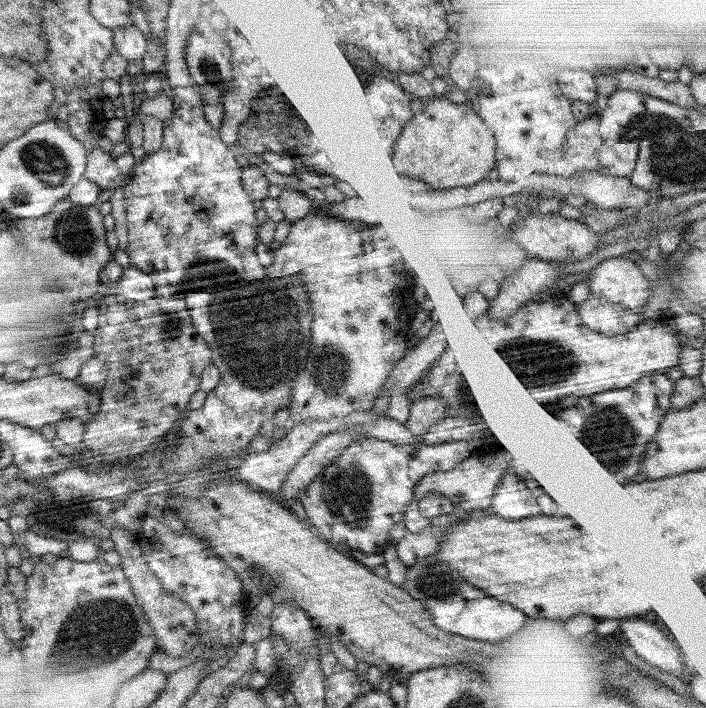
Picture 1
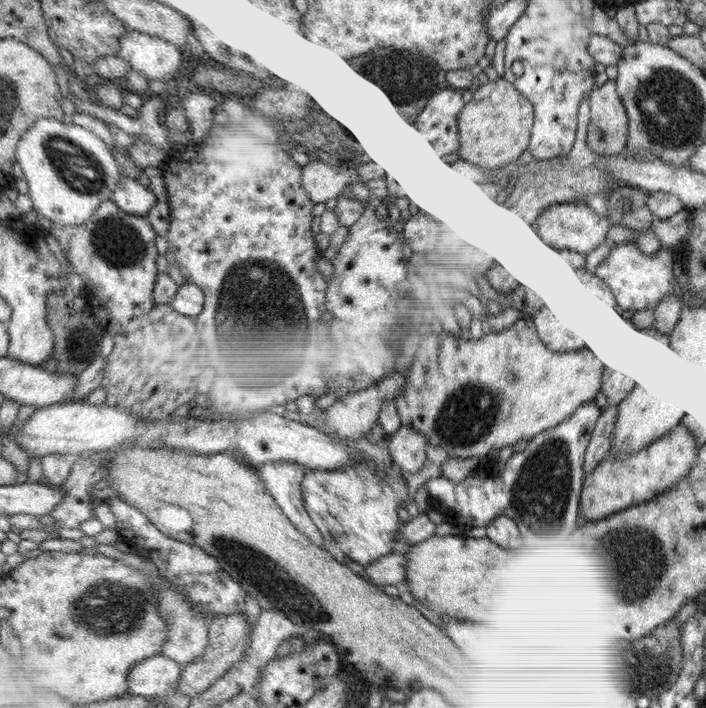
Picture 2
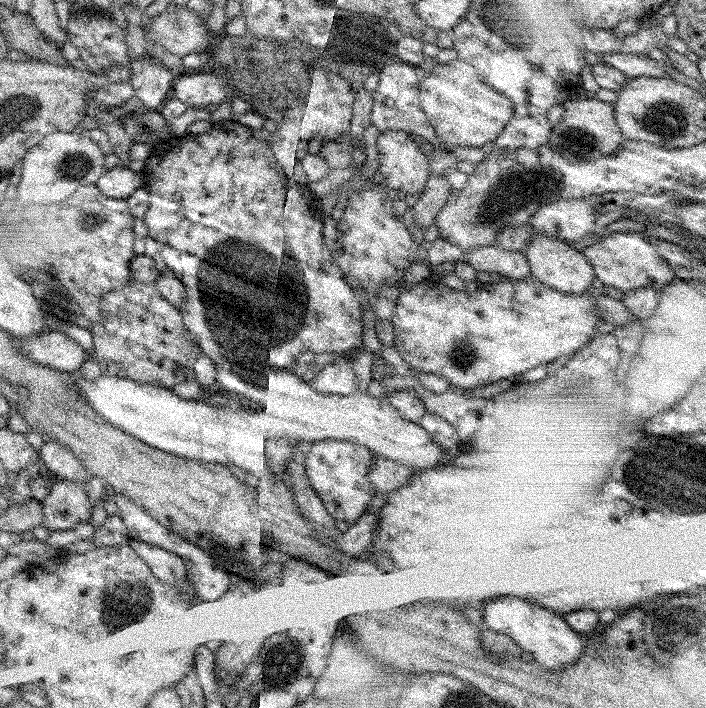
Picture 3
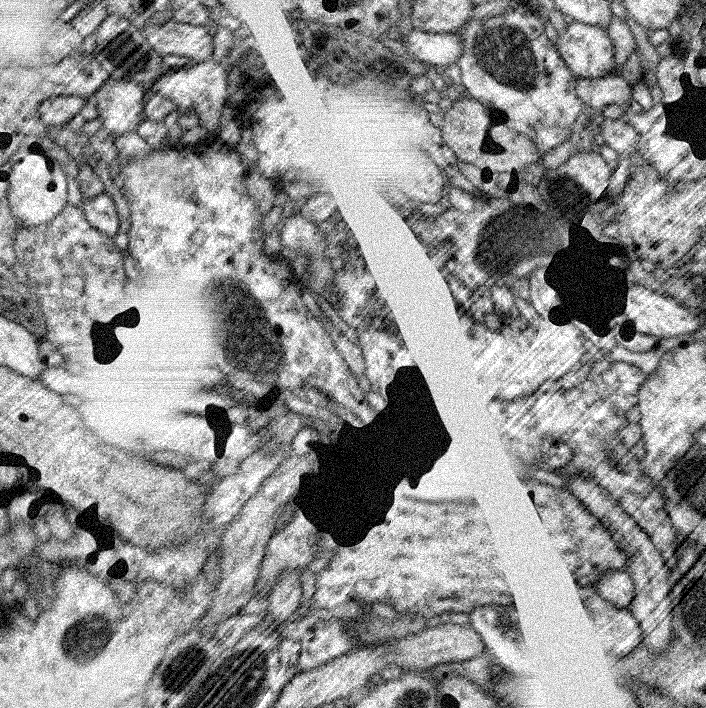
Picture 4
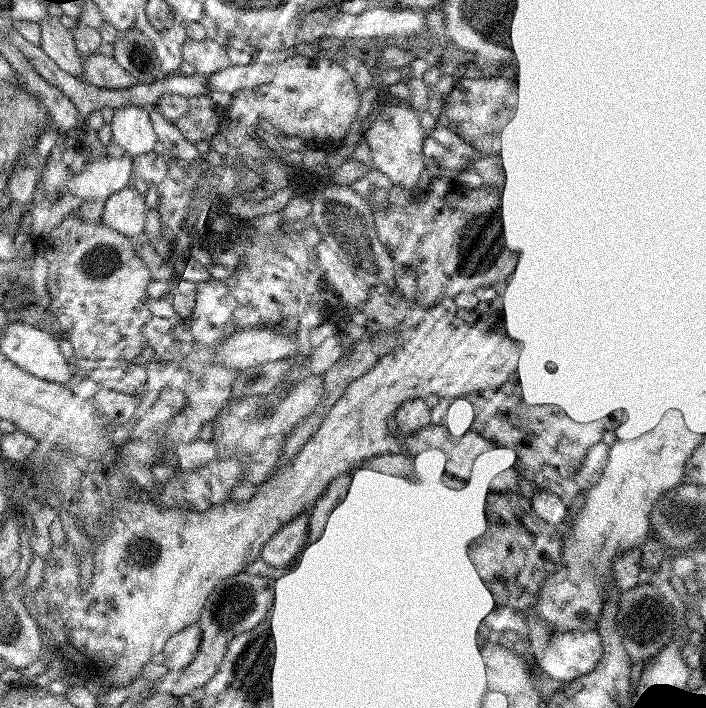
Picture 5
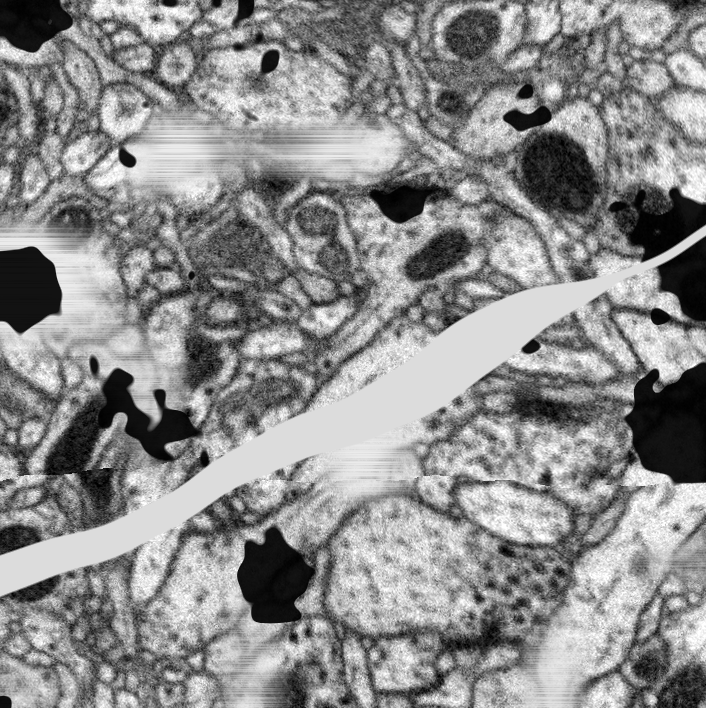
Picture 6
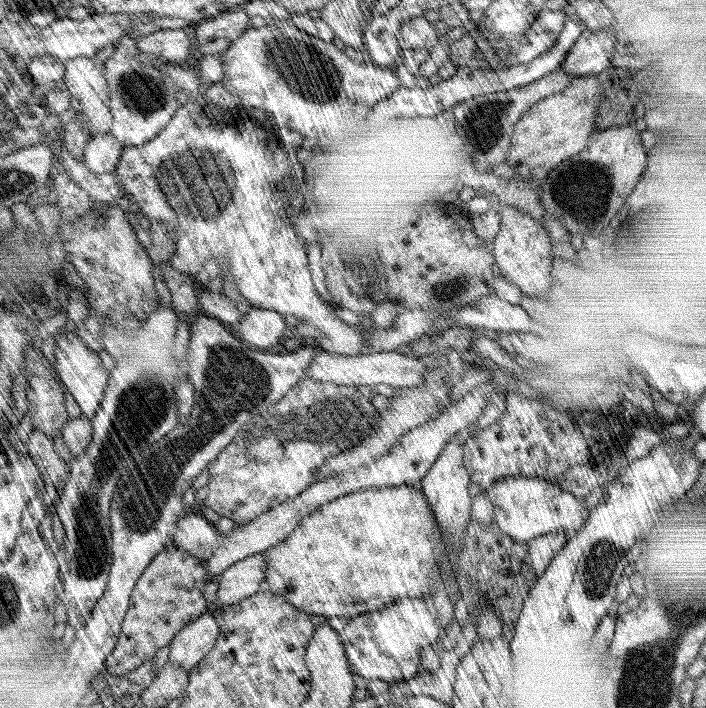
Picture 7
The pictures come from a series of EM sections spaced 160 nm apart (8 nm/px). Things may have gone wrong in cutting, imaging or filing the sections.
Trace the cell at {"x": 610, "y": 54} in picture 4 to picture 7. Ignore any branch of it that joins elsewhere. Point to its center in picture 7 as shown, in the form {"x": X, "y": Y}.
{"x": 591, "y": 53}

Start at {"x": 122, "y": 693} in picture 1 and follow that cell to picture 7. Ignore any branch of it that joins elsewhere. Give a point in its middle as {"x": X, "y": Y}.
{"x": 195, "y": 639}

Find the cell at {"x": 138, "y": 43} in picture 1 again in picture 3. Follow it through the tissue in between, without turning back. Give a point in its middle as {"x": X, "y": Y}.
{"x": 152, "y": 85}

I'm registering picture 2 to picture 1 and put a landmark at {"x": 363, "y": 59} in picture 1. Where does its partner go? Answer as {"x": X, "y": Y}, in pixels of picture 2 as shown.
{"x": 410, "y": 65}

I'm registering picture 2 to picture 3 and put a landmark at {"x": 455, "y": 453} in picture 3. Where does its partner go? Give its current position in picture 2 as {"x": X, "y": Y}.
{"x": 446, "y": 520}

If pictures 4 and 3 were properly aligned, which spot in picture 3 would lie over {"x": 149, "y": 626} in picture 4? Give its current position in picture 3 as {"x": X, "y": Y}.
{"x": 188, "y": 590}

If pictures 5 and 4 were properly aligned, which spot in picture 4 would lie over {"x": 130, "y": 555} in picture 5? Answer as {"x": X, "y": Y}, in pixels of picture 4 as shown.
{"x": 79, "y": 633}

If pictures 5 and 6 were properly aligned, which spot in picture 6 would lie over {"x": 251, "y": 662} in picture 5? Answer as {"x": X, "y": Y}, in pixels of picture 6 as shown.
{"x": 275, "y": 685}

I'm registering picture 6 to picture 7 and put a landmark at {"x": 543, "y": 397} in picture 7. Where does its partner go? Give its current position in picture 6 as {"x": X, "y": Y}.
{"x": 521, "y": 405}

